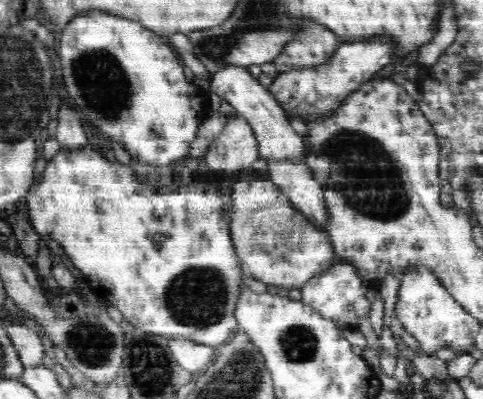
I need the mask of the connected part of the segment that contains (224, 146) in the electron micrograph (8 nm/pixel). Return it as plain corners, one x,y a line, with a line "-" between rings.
236,116
230,120
222,133
214,142
211,142
208,152
204,156
208,168
216,174
233,174
238,179
238,174
250,170
260,161
257,140
250,124
243,117

